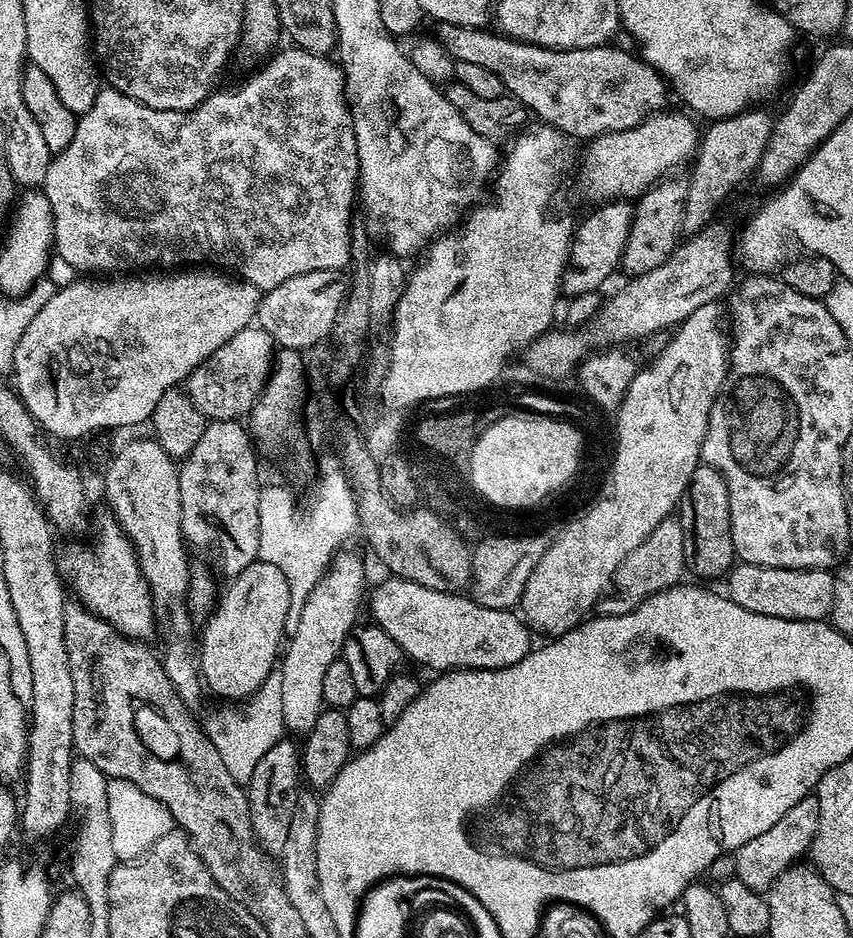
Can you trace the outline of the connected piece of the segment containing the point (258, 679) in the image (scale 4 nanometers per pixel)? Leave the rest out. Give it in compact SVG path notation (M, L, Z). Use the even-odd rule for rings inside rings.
M259 558L229 584L206 618L209 619L198 647L198 667L207 689L209 686L216 695L238 702L255 693L275 667L284 638L290 594L282 571Z

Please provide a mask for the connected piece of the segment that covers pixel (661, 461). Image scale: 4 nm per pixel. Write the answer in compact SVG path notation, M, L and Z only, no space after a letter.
M719 303L698 306L698 310L694 310L694 314L690 314L690 318L683 320L671 333L672 341L661 350L660 357L648 364L651 371L638 374L639 380L633 382L620 421L619 459L603 496L584 520L572 525L571 531L566 532L560 543L548 552L544 564L537 568L520 599L519 611L537 633L545 632L545 637L555 638L577 628L613 587L616 571L626 554L642 546L654 526L677 511L696 465L701 463L700 447L706 434L708 412L728 376L730 340L725 329L724 332L720 329L720 312L722 316Z

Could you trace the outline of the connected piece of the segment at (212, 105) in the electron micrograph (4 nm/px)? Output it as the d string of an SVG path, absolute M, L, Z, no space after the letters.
M288 46L285 52L279 52L277 51L267 61L269 64L257 76L250 77L237 92L217 90L203 104L200 104L197 108L191 108L188 112L154 110L150 106L142 106L142 102L134 102L134 98L122 94L116 88L111 86L101 87L100 93L94 98L94 106L90 106L90 110L83 112L79 119L77 119L74 138L70 138L70 146L66 146L66 150L55 153L52 158L52 165L46 170L46 178L42 185L42 191L44 197L50 202L50 210L52 211L52 221L54 222L52 239L54 241L55 255L66 258L66 262L70 262L70 266L74 266L77 273L80 274L128 274L133 270L155 269L152 268L155 264L176 264L172 266L208 265L216 270L227 270L244 282L253 284L259 290L282 286L282 282L286 282L286 278L298 278L298 274L310 274L310 270L343 270L344 267L347 269L350 264L350 225L354 219L352 200L354 204L358 196L360 163L358 162L358 150L356 149L356 135L354 134L354 126L352 125L352 109L348 107L348 97L344 95L344 70L340 67L339 63L332 61L331 64L328 61L329 57L324 54L315 56L295 46Z

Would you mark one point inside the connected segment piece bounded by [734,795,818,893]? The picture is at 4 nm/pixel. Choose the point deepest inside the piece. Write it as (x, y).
(760, 862)

